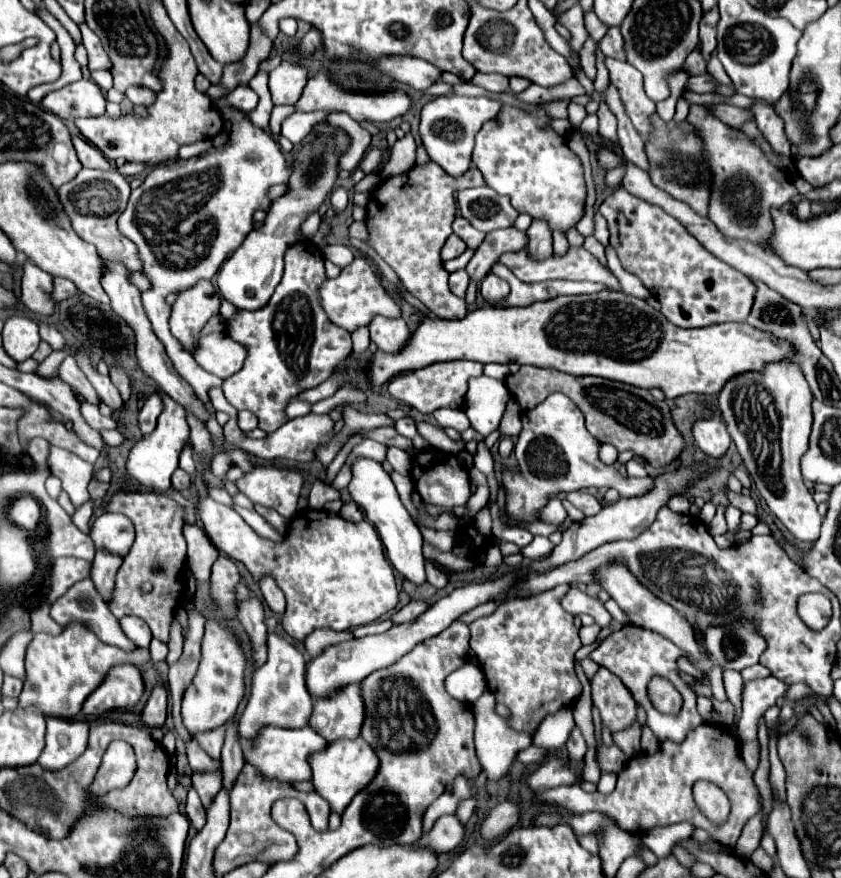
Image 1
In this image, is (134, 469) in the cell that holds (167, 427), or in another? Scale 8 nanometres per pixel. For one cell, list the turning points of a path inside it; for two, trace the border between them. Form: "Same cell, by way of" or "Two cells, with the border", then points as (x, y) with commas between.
Same cell, by way of (151, 449)

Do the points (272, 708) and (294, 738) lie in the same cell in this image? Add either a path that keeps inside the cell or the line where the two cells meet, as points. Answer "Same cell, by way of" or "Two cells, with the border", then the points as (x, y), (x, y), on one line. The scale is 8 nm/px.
Two cells, with the border (240, 738), (255, 740), (258, 737), (258, 732), (260, 732), (262, 728), (271, 725), (282, 728), (303, 728), (306, 727), (308, 724)

